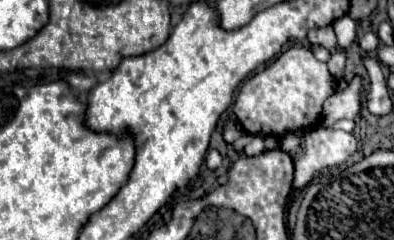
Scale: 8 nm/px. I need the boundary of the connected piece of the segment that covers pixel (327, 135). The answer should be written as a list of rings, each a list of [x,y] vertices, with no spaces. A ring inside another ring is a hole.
[[[314,128],[306,132],[304,152],[294,162],[294,188],[302,190],[316,172],[344,164],[356,152],[356,144],[356,138],[342,130]]]

